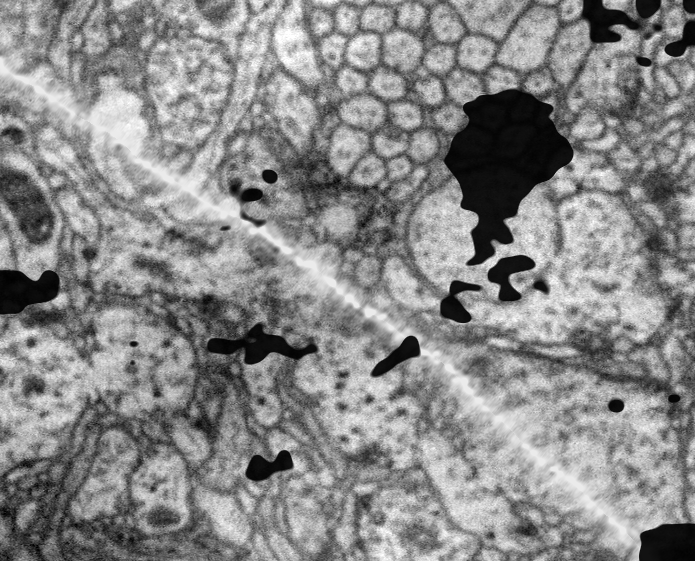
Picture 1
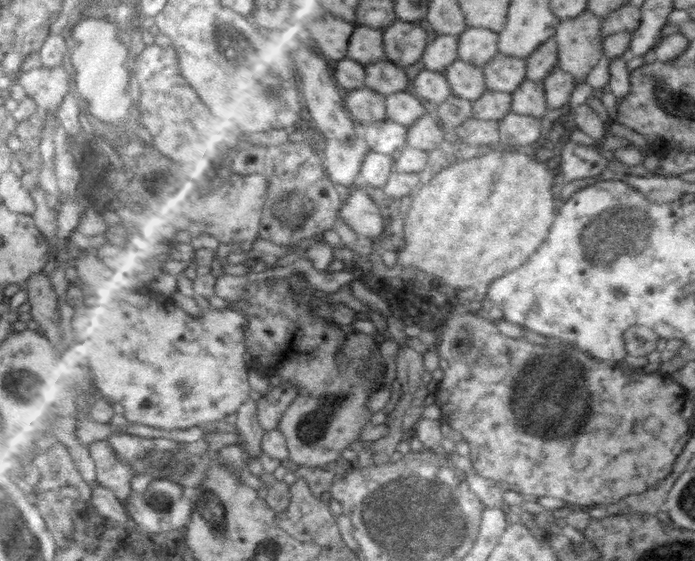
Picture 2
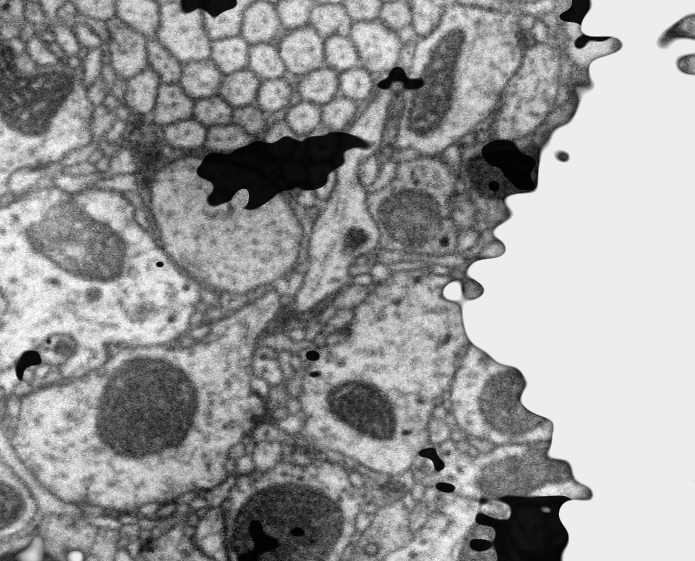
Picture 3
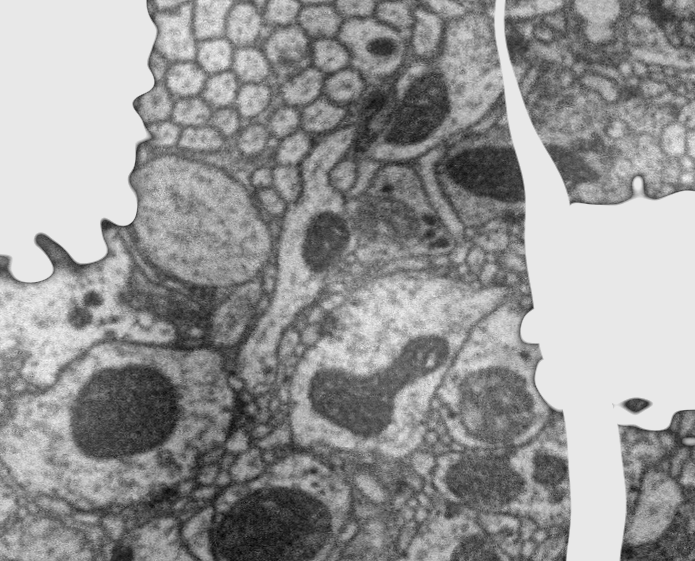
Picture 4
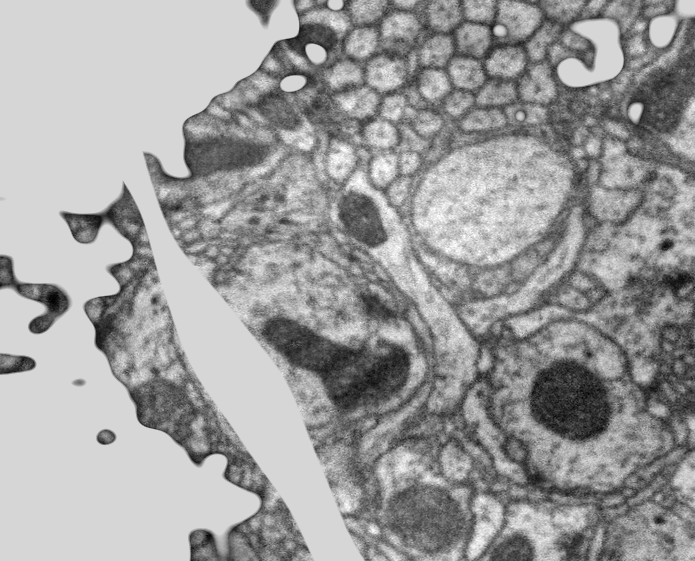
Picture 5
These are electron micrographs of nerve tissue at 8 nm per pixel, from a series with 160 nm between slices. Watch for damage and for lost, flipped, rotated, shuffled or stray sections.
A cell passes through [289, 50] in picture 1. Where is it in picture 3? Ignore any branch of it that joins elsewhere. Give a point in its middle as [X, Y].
[344, 229]

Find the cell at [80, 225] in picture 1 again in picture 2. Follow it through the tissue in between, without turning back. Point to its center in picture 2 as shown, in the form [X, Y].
[91, 270]

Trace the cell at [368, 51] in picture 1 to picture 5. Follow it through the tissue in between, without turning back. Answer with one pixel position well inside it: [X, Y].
[361, 44]

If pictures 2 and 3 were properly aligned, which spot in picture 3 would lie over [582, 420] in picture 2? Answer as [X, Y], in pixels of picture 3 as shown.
[118, 429]

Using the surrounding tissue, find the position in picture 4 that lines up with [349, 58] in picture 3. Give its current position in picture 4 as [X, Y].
[333, 60]

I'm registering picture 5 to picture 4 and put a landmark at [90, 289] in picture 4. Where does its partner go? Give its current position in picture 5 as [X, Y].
[605, 272]

